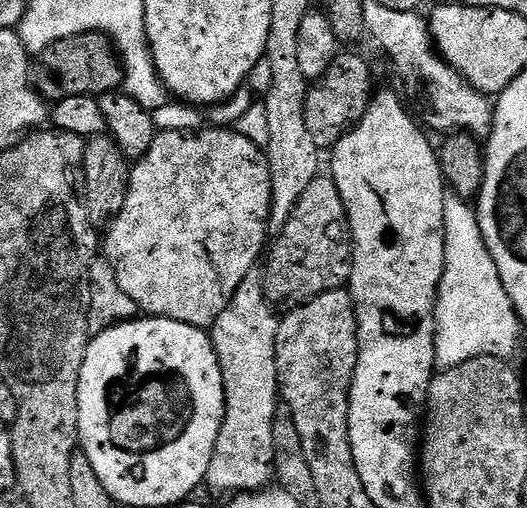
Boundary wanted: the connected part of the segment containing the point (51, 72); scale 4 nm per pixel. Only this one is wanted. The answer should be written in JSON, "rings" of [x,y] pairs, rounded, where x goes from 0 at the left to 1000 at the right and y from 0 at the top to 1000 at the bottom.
{"rings":[[[165,65],[139,69],[135,75],[120,75],[83,93],[82,104],[72,106],[72,128],[63,152],[70,161],[70,173],[91,201],[106,203],[127,189],[169,189],[182,195],[199,183],[216,183],[231,169],[233,132],[226,118],[213,79],[197,65]]]}

